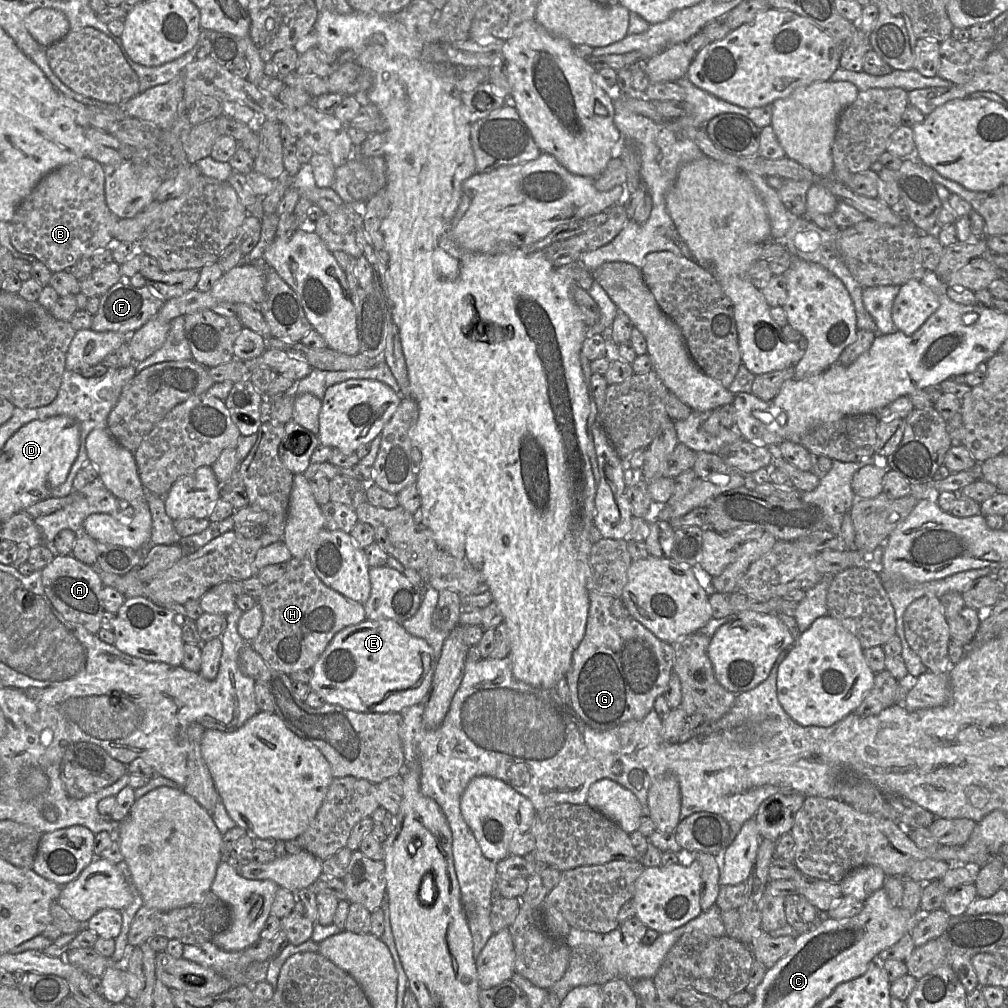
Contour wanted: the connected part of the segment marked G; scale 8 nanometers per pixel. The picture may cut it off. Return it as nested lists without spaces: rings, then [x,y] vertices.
[[[589,591],[588,597],[589,609],[585,633],[578,647],[573,652],[571,667],[565,677],[568,682],[571,707],[576,715],[592,729],[597,731],[607,731],[628,721],[640,721],[644,719],[650,711],[654,709],[656,698],[660,695],[664,695],[664,692],[667,689],[669,683],[670,676],[673,672],[674,649],[672,644],[660,640],[650,630],[648,630],[639,621],[637,621],[631,615],[621,598],[614,597],[608,594],[600,594],[595,591]]]

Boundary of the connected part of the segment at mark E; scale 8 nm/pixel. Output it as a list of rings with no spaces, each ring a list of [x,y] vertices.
[[[391,619],[368,620],[336,633],[313,666],[309,682],[325,703],[356,712],[401,712],[425,702],[430,690],[436,658],[422,638],[409,634]]]

